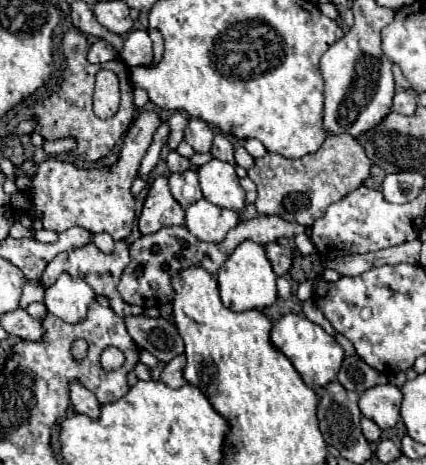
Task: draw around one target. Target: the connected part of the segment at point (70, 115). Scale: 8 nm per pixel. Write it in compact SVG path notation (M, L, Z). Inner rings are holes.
M71 28L65 36L63 36L63 54L67 58L67 68L63 74L63 84L61 88L51 94L49 98L37 102L33 106L33 120L35 120L35 132L41 134L45 140L59 140L59 138L75 138L77 140L77 148L73 148L69 154L75 160L85 160L85 162L97 162L105 156L109 156L113 152L113 148L117 146L117 142L125 136L125 132L129 130L131 122L135 120L135 114L139 112L139 108L133 102L133 86L129 82L129 68L125 62L121 60L111 60L107 64L91 64L87 62L87 50L91 48L89 38L79 32L77 28ZM101 70L113 70L119 80L121 80L121 106L117 116L101 120L93 114L91 102L93 102L93 82L95 82L95 74Z

